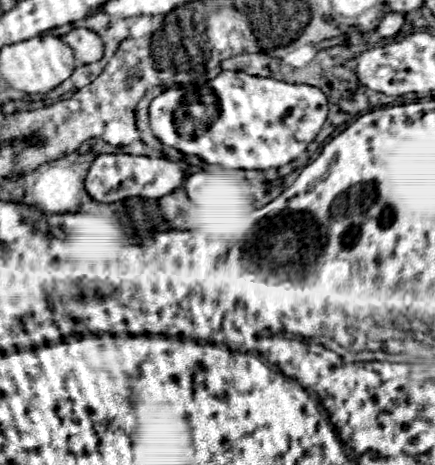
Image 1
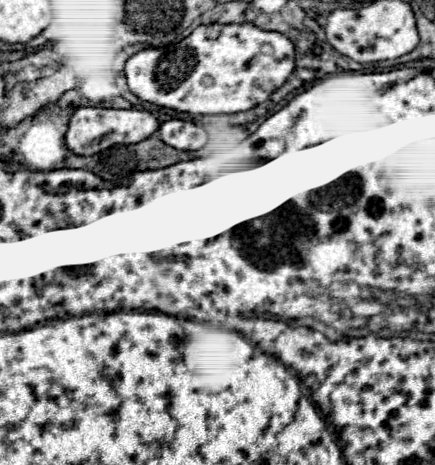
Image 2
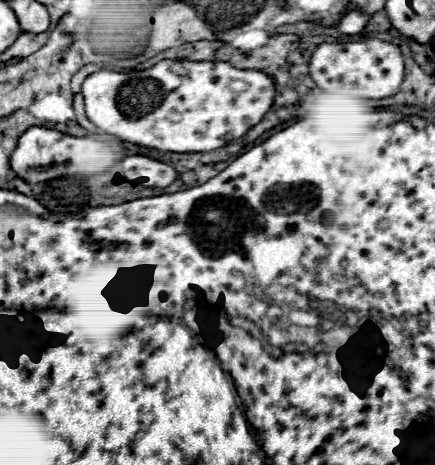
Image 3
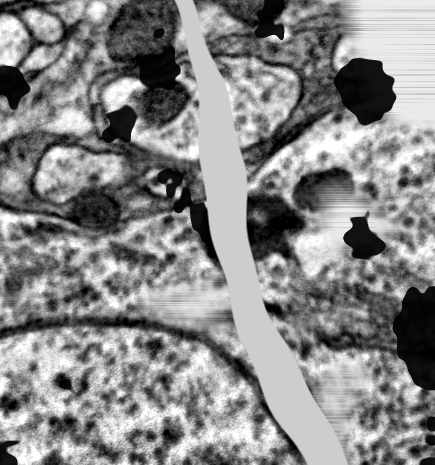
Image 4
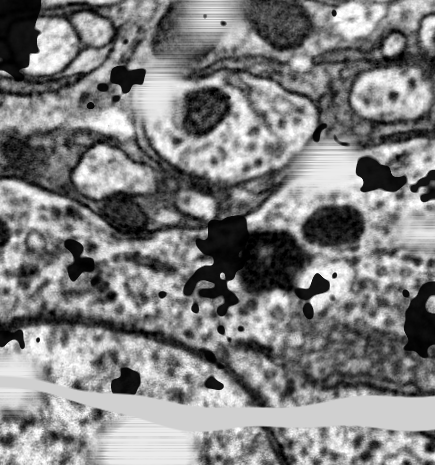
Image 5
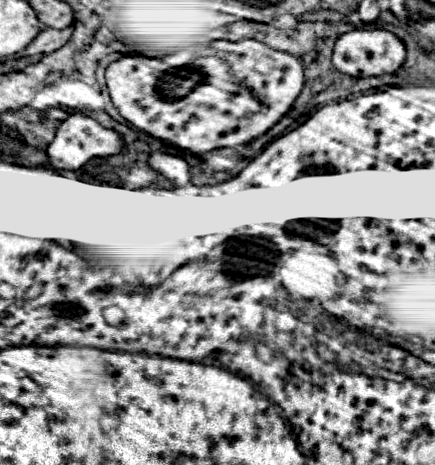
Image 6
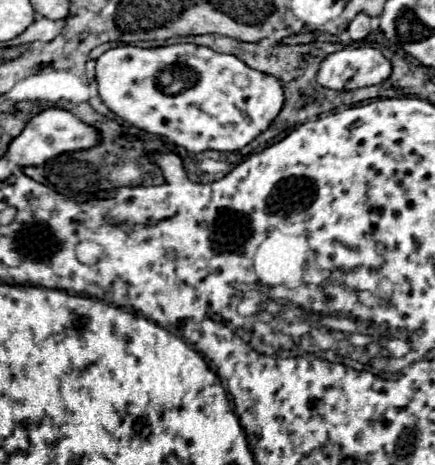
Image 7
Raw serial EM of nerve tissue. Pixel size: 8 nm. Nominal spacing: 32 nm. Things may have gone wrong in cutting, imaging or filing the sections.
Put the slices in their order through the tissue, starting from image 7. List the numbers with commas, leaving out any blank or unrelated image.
7, 6, 5, 4, 3, 2, 1

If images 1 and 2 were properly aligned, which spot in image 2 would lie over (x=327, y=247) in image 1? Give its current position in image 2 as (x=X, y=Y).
(x=319, y=232)

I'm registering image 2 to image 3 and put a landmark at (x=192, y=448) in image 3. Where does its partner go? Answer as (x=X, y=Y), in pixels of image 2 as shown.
(x=260, y=448)

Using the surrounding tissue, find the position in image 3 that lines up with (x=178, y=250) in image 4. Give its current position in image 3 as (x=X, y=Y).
(x=158, y=236)

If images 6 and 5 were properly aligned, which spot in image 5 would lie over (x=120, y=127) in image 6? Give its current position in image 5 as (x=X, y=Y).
(x=150, y=163)

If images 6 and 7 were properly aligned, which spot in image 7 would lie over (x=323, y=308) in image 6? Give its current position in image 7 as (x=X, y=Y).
(x=289, y=294)

